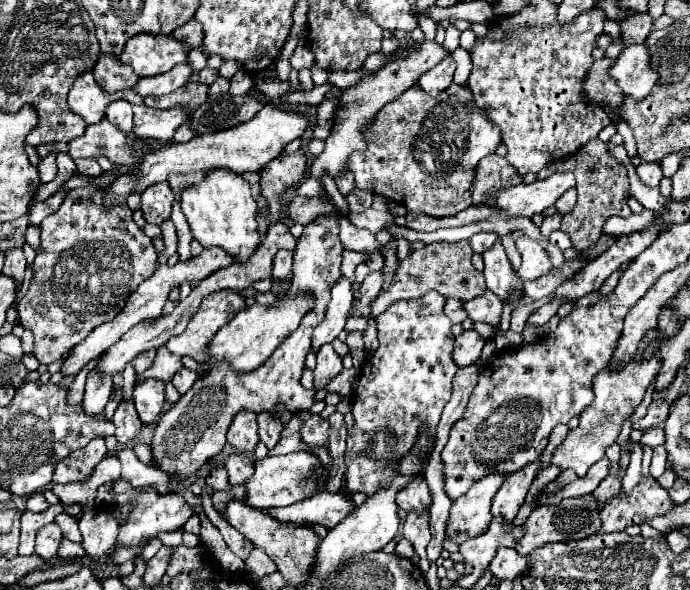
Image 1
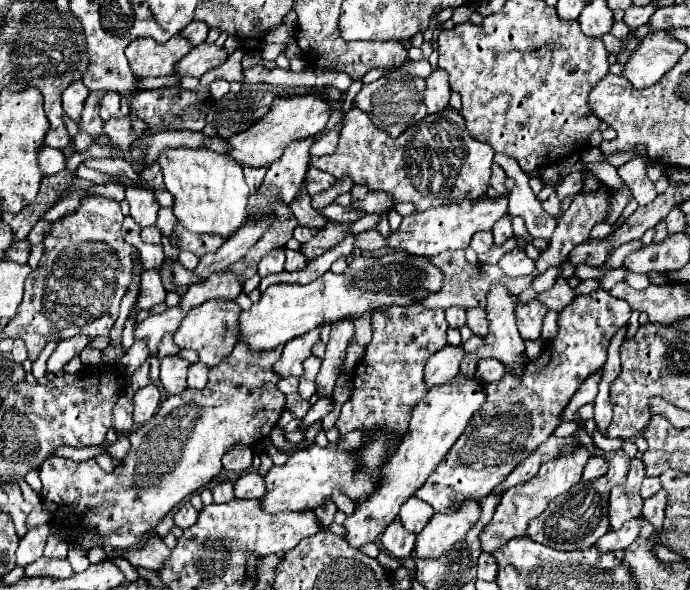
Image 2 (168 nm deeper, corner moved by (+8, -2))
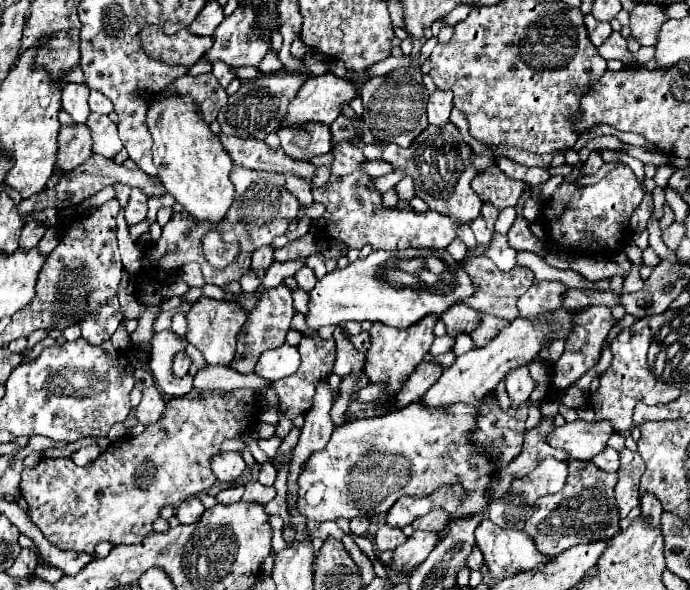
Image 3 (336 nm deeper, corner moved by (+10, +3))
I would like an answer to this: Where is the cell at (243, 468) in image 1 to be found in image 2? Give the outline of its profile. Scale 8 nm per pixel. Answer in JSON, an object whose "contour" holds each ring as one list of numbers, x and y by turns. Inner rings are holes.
{"contour":[[245,472,241,474,235,482,235,496,237,498,261,498,265,494,265,484,263,478,257,472]]}

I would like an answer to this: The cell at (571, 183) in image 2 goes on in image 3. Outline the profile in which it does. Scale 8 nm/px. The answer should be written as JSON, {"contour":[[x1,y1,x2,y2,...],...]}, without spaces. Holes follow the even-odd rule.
{"contour":[[593,151,593,153,589,155,585,167,583,167,583,173,585,173,585,175,595,175,595,173,603,167,603,163,605,163,605,161,603,161,601,153,599,153,599,151]]}

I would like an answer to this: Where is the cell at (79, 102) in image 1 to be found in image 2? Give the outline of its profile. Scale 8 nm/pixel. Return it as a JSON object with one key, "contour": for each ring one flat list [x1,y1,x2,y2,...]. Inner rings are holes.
{"contour":[[83,80,71,82,65,88,65,92,63,92,63,110,71,120,75,120,75,122,81,120,85,98,87,98,87,86,83,84]]}

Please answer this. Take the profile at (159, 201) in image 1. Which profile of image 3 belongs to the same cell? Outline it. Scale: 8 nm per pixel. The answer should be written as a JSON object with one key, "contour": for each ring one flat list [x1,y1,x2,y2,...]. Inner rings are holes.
{"contour":[[131,189,131,197,129,197,129,203,125,207,125,219,127,219,127,225,137,225,141,223,143,219,147,217,147,197,143,195,143,191,137,191,137,189]]}

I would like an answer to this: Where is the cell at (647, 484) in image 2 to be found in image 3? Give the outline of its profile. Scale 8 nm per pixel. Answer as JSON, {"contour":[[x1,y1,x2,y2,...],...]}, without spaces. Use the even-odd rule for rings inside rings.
{"contour":[[647,493,641,497,641,517,649,521,651,527,661,527,661,515,663,515,663,507,661,507,661,501]]}

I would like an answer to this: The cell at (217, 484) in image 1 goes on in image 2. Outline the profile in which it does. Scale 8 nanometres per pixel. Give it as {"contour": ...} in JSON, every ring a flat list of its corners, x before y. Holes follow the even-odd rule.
{"contour":[[225,480,225,482,217,482,211,486,211,492,213,492,213,502,221,504,221,502,229,502,233,500,233,484,231,480]]}

